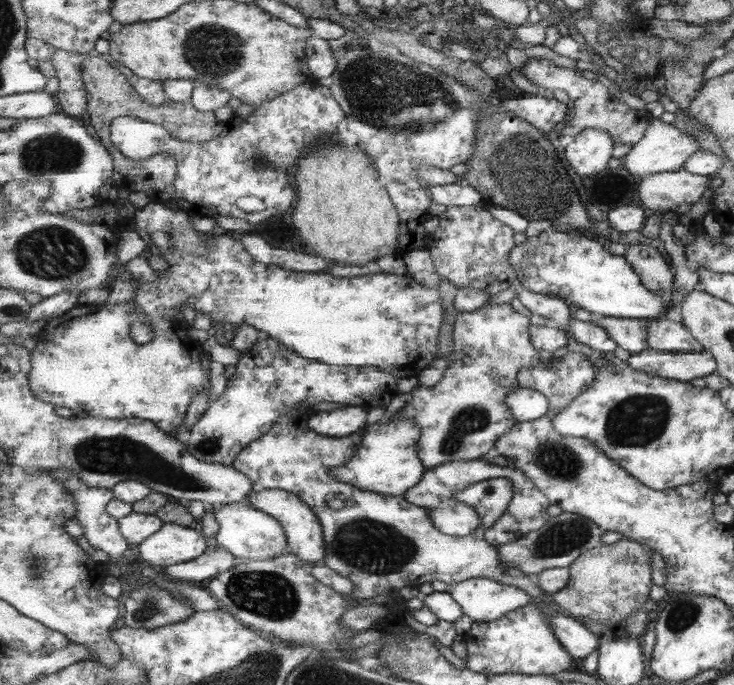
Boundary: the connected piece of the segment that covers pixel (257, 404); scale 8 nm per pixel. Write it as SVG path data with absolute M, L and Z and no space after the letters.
M271 337L258 339L255 346L241 356L235 366L236 371L228 379L227 388L223 394L210 401L211 406L189 430L190 438L187 443L189 452L199 460L213 464L234 465L241 451L253 441L271 432L273 425L281 416L300 414L298 408L304 402L307 402L307 406L314 406L317 402L339 402L339 404L360 406L369 410L387 408L391 400L397 394L401 394L397 390L397 376L394 374L383 372L375 367L338 367L319 360L309 360Z

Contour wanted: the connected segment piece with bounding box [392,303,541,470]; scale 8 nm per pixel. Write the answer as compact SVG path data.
M490 303L479 310L461 311L456 315L452 341L454 349L462 350L465 356L448 360L448 368L440 381L432 387L418 384L413 388L410 392L411 400L392 415L392 419L405 417L421 425L421 438L417 451L420 452L421 460L424 461L427 470L457 460L482 459L483 454L487 454L493 446L496 446L500 436L516 426L517 418L513 416L508 404L509 392L521 387L520 372L523 367L541 363L541 356L531 340L531 328L529 316L517 312L510 303Z

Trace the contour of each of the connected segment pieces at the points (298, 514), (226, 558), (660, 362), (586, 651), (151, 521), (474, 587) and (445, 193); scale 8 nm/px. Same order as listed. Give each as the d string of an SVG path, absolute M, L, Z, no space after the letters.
M281 488L256 489L249 496L248 504L257 510L263 511L275 517L282 525L288 538L289 547L292 553L311 564L322 562L327 556L328 548L325 545L324 528L316 512L313 512L312 505L301 500L300 496Z
M217 544L209 547L204 555L195 560L166 566L167 574L178 580L192 580L198 585L205 585L219 574L229 572L240 562L229 549Z
M655 349L632 353L629 365L649 375L692 382L715 374L718 369L715 355L708 349L693 353L663 352Z
M552 611L549 614L549 623L561 644L564 644L575 660L585 660L599 648L600 636L589 630L581 620Z
M133 511L133 514L120 518L120 531L130 544L140 545L149 537L153 536L166 523L159 516L151 513L140 513Z
M487 577L457 582L448 587L449 593L463 607L463 612L473 621L489 622L503 618L507 613L531 603L531 595L519 587L506 585Z
M468 183L431 186L429 194L434 203L449 207L482 206L483 196Z

